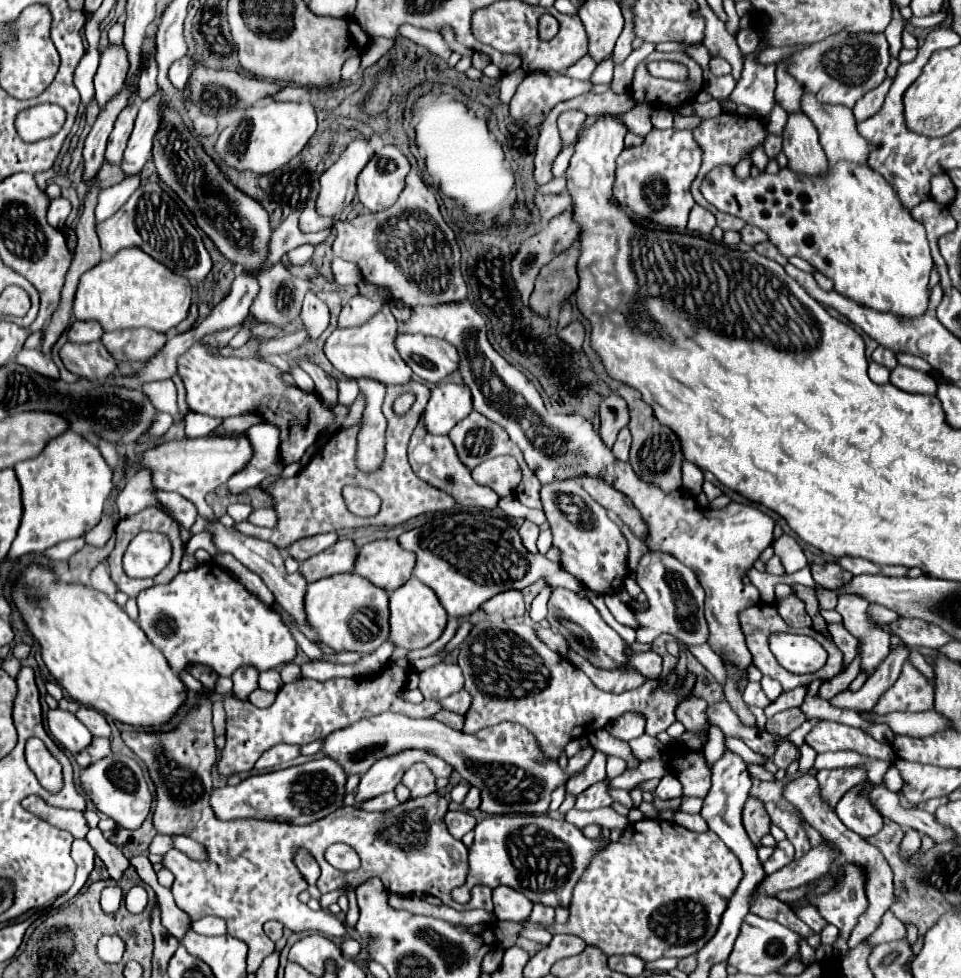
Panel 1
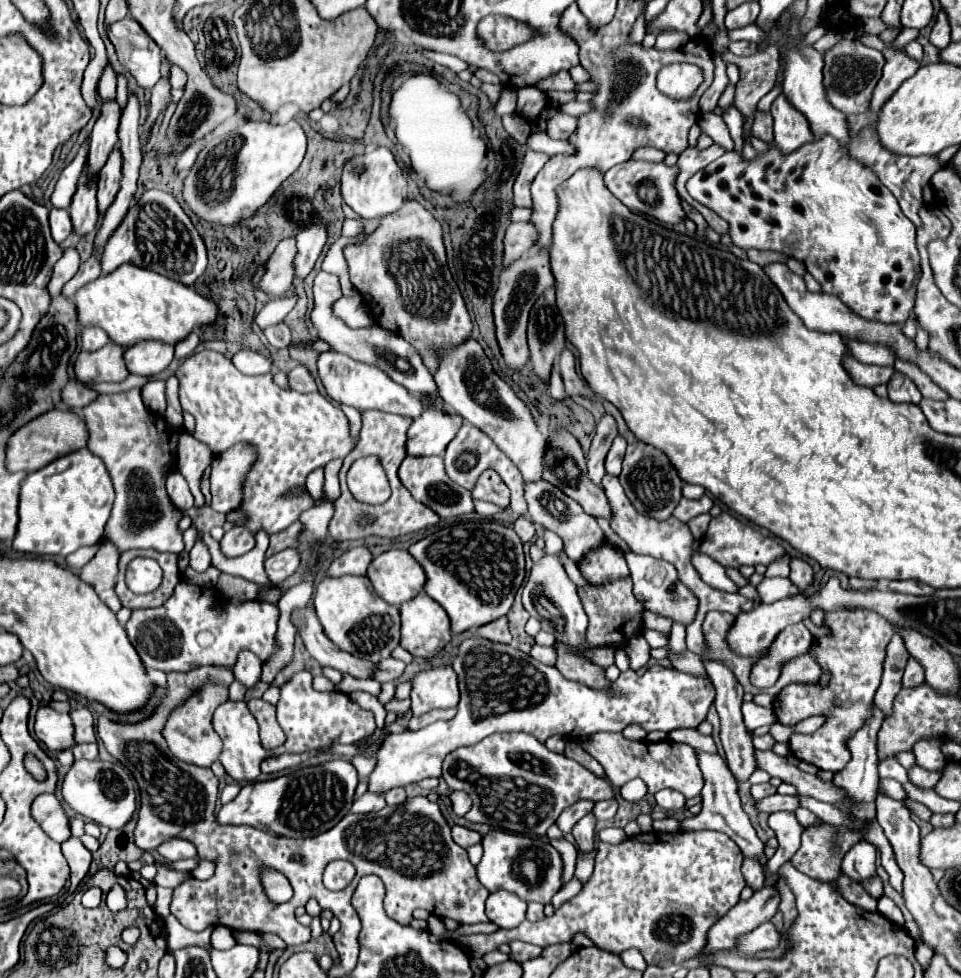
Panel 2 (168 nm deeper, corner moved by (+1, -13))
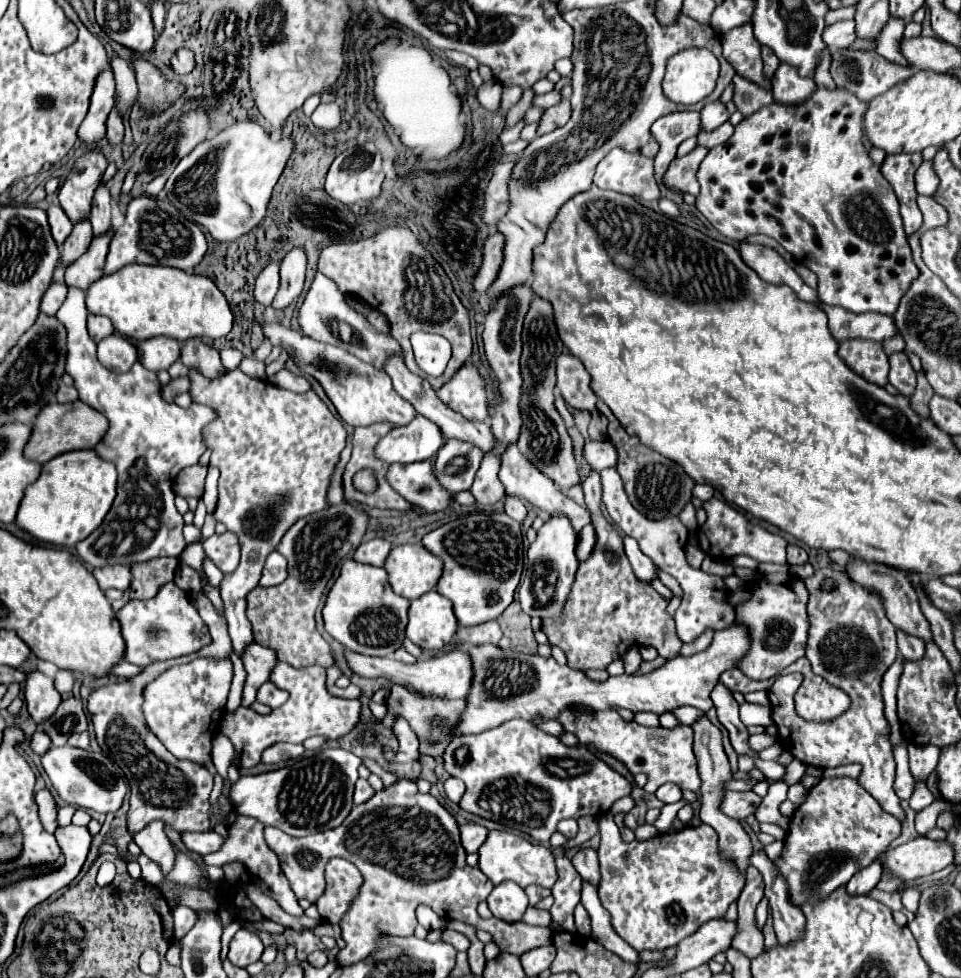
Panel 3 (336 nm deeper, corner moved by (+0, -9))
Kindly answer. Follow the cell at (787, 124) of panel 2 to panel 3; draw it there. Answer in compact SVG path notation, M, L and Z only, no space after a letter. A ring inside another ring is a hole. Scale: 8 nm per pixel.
M781 62L771 78L773 96L779 104L801 104L815 90L815 82L811 78L799 76L799 70L791 64Z

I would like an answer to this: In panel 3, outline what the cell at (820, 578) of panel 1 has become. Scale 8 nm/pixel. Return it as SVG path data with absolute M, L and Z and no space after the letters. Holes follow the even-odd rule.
M789 544L787 546L787 564L805 564L805 562L807 562L807 552L797 544Z

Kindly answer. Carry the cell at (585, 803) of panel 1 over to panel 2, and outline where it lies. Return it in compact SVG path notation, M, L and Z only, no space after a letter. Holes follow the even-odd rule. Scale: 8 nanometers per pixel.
M590 812L584 818L580 818L578 824L574 824L572 828L572 836L576 838L582 852L588 852L594 848L594 826L596 826L596 818Z

